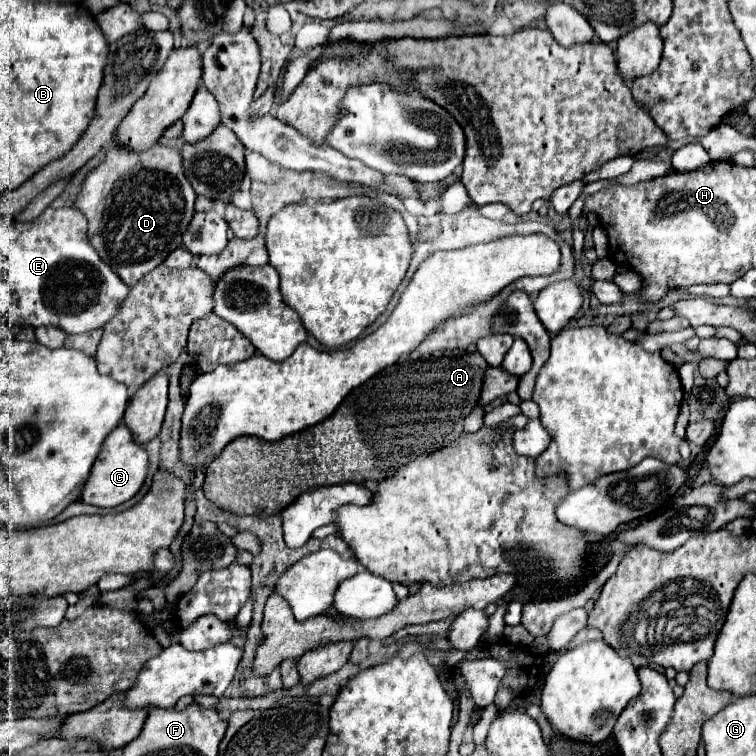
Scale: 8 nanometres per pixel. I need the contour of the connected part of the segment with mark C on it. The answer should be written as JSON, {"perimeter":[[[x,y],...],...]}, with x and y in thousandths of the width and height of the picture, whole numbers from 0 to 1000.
{"perimeter":[[[159,561],[143,574],[143,579],[135,587],[135,595],[119,624],[119,632],[108,648],[108,664],[132,672],[151,672],[180,656],[193,630],[196,630],[196,598],[188,590],[183,590],[175,579],[175,571],[164,561]]]}

